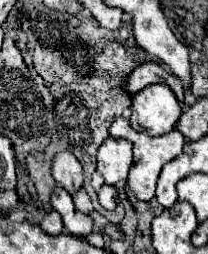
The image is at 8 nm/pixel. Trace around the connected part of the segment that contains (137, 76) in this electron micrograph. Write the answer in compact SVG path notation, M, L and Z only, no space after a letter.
M152 61L142 63L142 65L138 65L132 71L132 75L128 77L128 83L126 83L126 91L130 95L134 95L134 93L138 93L140 89L144 89L146 85L152 85L152 83L164 83L164 85L168 85L174 91L176 99L180 103L184 103L184 87L182 87L182 81L176 75L168 73L164 67L160 67L158 63L152 63Z

